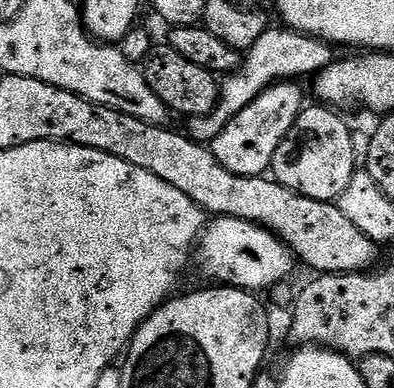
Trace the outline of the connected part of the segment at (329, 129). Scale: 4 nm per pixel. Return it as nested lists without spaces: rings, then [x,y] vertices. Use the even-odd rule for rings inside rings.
[[[322,104],[308,105],[301,113],[293,128],[281,140],[271,162],[274,181],[298,194],[309,196],[313,200],[335,202],[349,188],[351,178],[357,172],[353,160],[352,127],[347,127],[338,118],[334,109]]]

